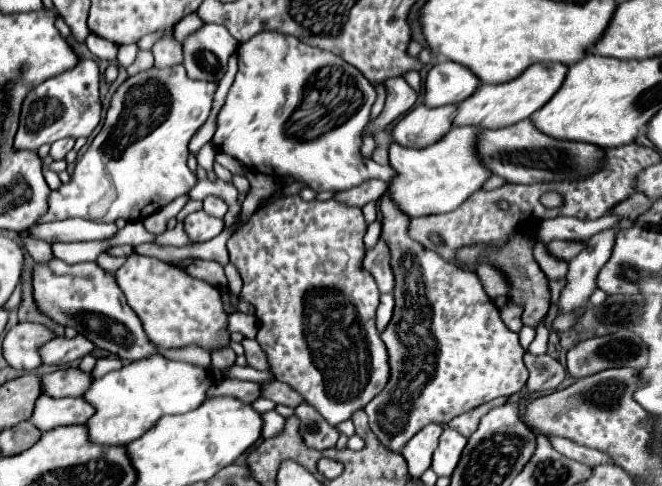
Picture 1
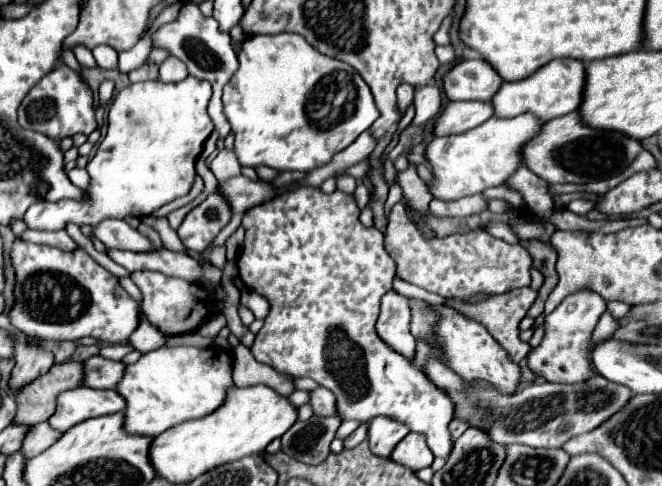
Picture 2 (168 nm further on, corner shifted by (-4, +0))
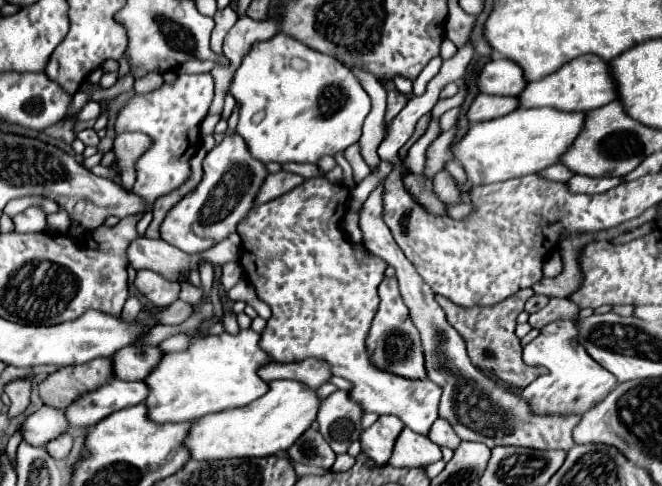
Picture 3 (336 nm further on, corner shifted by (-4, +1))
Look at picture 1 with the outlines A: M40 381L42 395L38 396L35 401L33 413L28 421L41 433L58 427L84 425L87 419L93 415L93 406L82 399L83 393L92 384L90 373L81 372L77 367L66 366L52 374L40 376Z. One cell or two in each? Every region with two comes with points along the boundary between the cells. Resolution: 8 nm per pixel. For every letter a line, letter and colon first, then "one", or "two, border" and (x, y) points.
A: two, border (42, 395), (62, 397), (81, 397)

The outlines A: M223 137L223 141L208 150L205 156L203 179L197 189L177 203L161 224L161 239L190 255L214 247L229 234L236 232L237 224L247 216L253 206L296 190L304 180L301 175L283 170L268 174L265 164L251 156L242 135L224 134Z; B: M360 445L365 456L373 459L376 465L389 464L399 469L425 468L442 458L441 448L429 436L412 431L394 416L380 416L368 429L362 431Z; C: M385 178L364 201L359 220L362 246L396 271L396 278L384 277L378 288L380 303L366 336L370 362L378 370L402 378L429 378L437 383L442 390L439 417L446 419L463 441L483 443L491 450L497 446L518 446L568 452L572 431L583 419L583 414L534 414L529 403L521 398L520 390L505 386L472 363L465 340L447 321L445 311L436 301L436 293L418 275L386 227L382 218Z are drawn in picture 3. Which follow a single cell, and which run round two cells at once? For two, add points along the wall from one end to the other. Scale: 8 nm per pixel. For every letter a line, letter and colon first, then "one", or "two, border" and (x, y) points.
A: two, border (267, 173), (253, 197), (254, 205)
B: two, border (406, 426), (394, 440), (388, 463)
C: two, border (396, 277), (400, 296), (408, 311), (408, 317), (419, 333), (423, 364), (427, 377)

